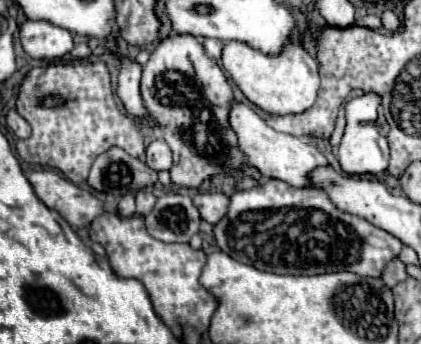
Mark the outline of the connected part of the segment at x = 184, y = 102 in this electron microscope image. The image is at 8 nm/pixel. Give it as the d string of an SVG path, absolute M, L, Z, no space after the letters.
M173 34L157 42L149 62L143 66L141 96L173 152L173 168L169 170L173 184L197 188L215 174L235 176L241 170L245 156L237 150L237 136L227 120L233 90L219 64L205 54L195 36Z

